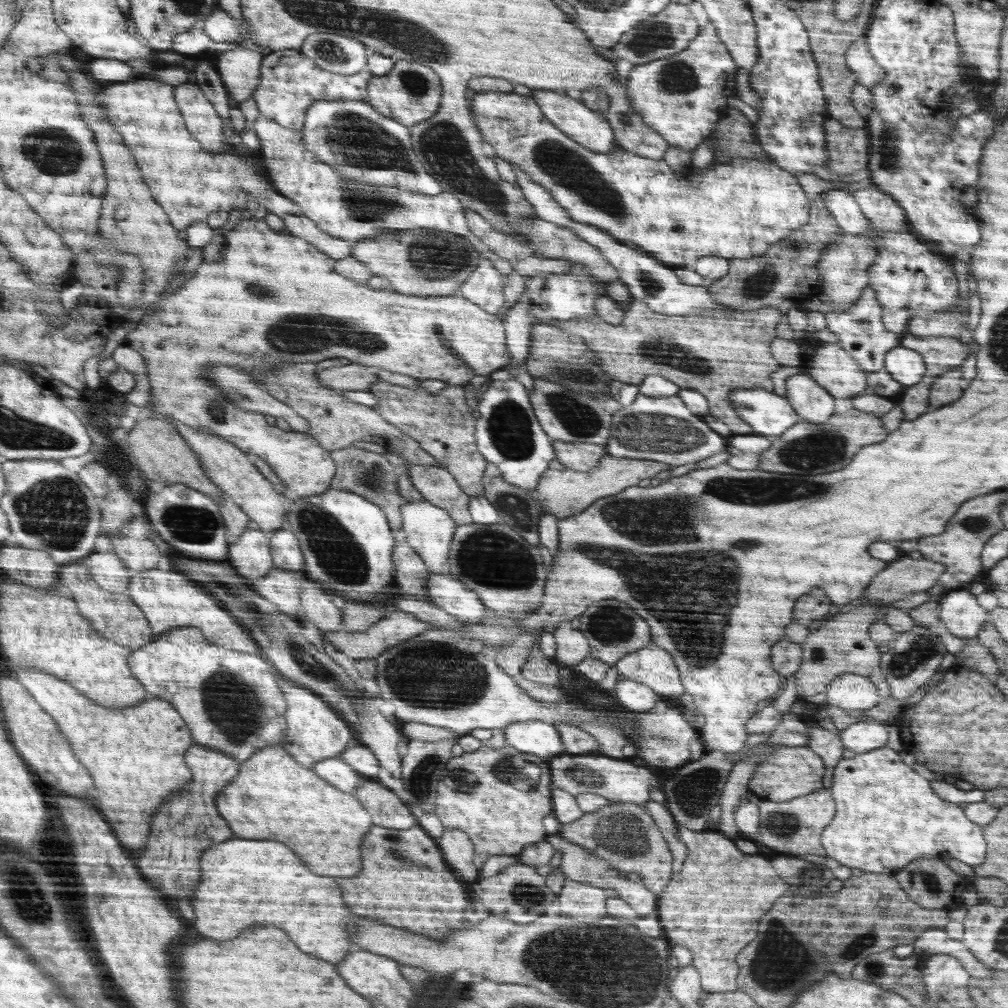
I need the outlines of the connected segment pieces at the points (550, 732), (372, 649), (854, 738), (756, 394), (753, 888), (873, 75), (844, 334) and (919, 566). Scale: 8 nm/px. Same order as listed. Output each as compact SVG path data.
M525 720L508 725L504 731L505 744L520 752L549 760L564 754L564 745L556 727L541 720Z
M401 611L392 612L388 617L383 618L382 621L375 622L365 633L341 631L326 631L321 633L323 642L332 644L337 651L346 654L354 660L364 660L379 657L386 649L399 645L402 641L407 641L412 637L424 633L428 629L432 629L432 623L424 622L422 619L415 618L412 614L407 614Z
M859 720L839 732L840 740L845 748L856 754L862 754L887 744L886 721Z
M738 388L732 390L731 398L732 406L734 408L740 408L740 410L737 410L739 417L744 422L747 422L754 432L764 434L768 438L782 436L785 430L788 430L788 428L799 422L799 418L792 409L792 406L790 406L790 402L782 394L768 392L768 390Z
M676 824L678 838L688 847L688 856L680 873L676 873L660 895L658 916L669 942L682 944L692 951L692 964L701 976L701 990L707 993L732 992L739 988L740 966L738 954L759 934L759 922L779 898L792 894L792 885L784 882L772 866L772 858L764 854L746 854L735 845L733 839L712 830L696 832Z
M864 40L854 41L844 55L846 66L857 76L857 82L866 88L879 83L884 69L871 57Z
M866 285L865 289L861 290L861 295L852 303L852 306L850 310L823 306L826 329L834 332L834 335L838 337L837 344L847 350L848 354L859 362L859 366L864 371L868 374L878 372L886 365L887 353L901 345L900 337L902 335L894 334L894 331L884 328L883 306L877 299L876 291L870 285Z
M900 556L890 561L874 582L869 582L862 596L868 603L896 602L905 599L911 593L927 591L937 583L938 577L945 571L939 562L926 559L911 559Z

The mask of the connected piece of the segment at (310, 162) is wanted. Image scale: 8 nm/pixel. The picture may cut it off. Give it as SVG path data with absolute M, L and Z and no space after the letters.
M261 114L254 122L253 132L262 142L260 157L274 189L298 204L303 215L330 236L352 243L386 230L402 232L410 229L436 229L467 238L482 258L489 259L502 275L506 276L513 271L507 260L492 252L470 229L465 210L455 195L441 192L430 196L400 190L395 186L376 186L342 178L326 162L320 162L313 152L303 150L302 130L282 127Z

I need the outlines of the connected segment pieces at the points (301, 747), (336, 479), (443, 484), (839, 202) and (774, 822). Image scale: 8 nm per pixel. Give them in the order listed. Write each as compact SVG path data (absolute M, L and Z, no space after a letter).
M280 677L279 686L283 693L288 696L288 710L283 719L287 722L286 736L279 742L279 745L296 759L296 762L311 768L315 762L327 758L337 758L340 753L346 750L346 744L352 740L352 730L348 724L328 708L323 698L318 698L314 691L308 688L300 688L300 685Z
M350 445L343 449L333 450L332 460L336 463L336 474L333 474L331 484L334 490L345 490L362 495L384 510L392 529L401 528L401 506L407 503L407 500L404 500L397 491L400 471L389 462L385 454L369 452Z
M412 465L407 475L410 483L421 491L428 502L448 510L458 526L472 523L468 512L469 496L462 492L456 479L444 468L430 465Z
M837 187L819 195L822 195L828 212L836 219L842 231L853 235L873 233L871 226L869 226L869 220L863 215L853 194Z
M829 788L818 789L810 794L786 802L764 800L758 802L758 806L759 831L757 841L762 845L766 845L778 854L827 856L821 844L821 836L824 828L832 822L836 814L835 800L832 798Z

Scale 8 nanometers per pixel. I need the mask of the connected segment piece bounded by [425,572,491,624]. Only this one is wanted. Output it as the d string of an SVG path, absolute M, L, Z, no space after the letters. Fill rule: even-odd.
M429 572L425 590L435 606L461 621L478 624L491 613L475 591L451 575Z

